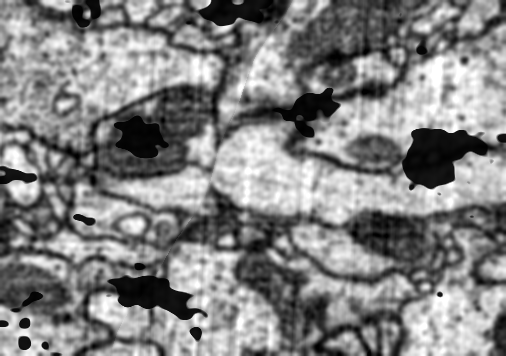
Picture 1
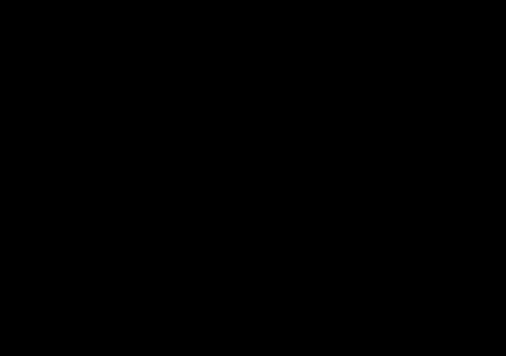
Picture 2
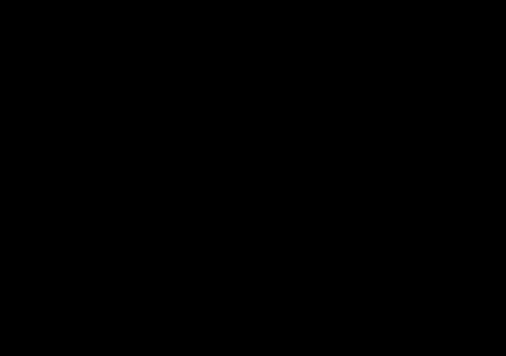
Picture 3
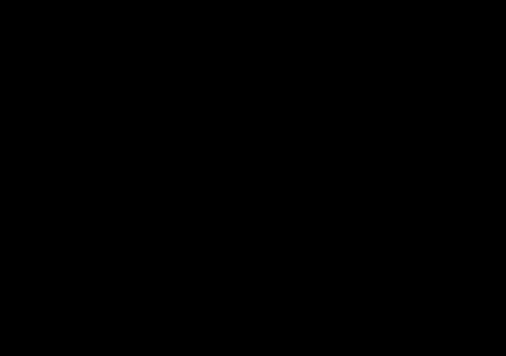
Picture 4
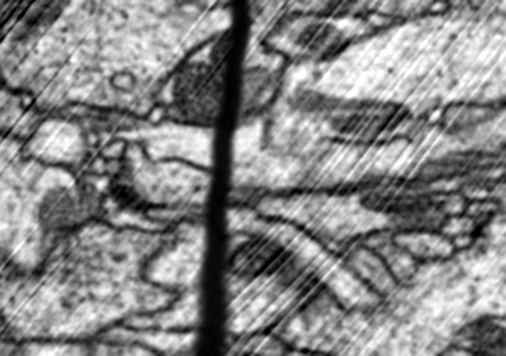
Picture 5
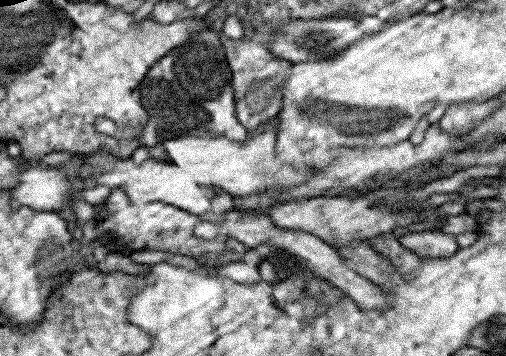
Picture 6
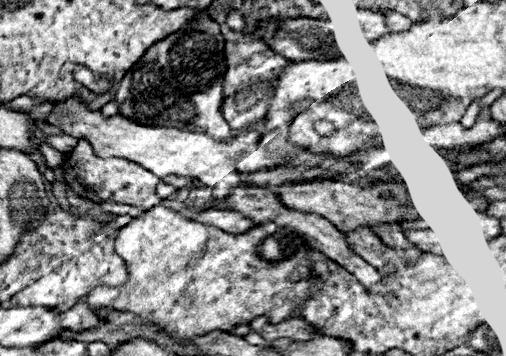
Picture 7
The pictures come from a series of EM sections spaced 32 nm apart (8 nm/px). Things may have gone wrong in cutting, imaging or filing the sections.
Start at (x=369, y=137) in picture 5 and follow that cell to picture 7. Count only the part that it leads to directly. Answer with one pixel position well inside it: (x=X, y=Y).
(x=425, y=74)

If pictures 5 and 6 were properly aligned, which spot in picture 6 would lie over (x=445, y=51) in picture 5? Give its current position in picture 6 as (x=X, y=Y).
(x=440, y=51)

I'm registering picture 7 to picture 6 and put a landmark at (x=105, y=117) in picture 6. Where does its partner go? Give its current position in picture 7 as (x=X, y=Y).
(x=84, y=65)

